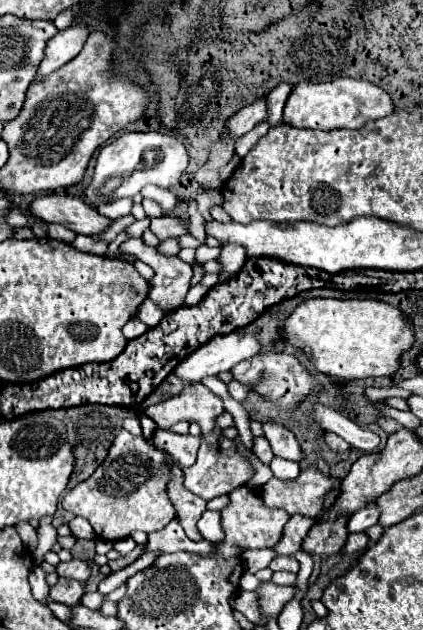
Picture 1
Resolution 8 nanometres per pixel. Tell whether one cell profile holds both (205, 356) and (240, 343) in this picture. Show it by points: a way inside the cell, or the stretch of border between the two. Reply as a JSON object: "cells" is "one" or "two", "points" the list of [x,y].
{"cells":"one","points":[[226,351]]}

